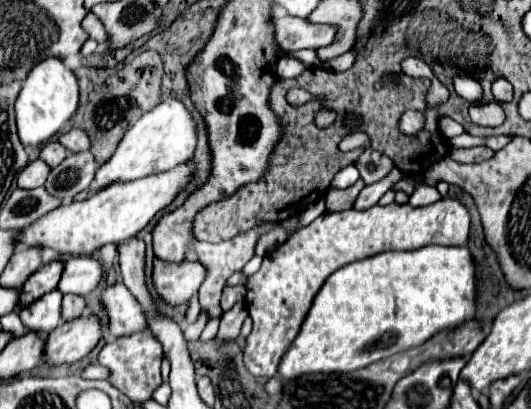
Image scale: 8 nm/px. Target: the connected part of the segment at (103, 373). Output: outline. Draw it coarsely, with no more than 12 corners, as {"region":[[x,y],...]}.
{"region":[[89,364],[81,376],[95,380],[105,378],[107,380],[107,370],[99,364]]}

